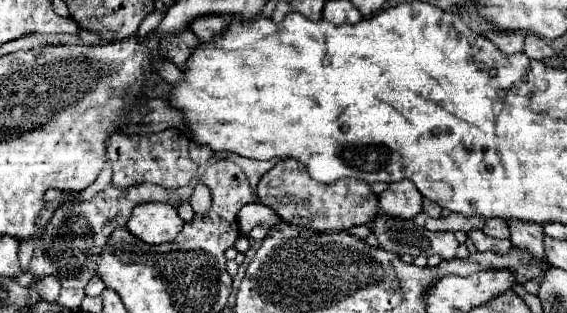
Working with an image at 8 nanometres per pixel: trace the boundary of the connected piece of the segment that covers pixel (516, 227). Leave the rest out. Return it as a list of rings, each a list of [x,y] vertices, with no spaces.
[[[508,221],[510,227],[510,241],[512,245],[520,247],[520,249],[528,249],[530,253],[534,253],[536,257],[540,257],[542,261],[544,257],[544,231],[542,225],[534,225],[534,223],[524,223],[524,221]]]

